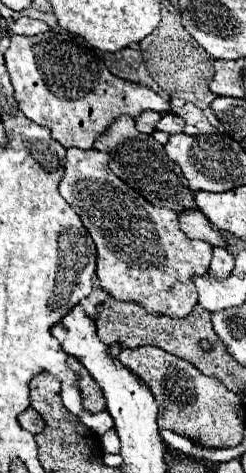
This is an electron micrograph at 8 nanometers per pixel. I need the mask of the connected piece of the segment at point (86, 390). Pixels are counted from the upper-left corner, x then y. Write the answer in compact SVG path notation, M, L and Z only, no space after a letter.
M71 356L67 358L67 366L77 374L83 410L87 410L87 412L91 412L91 414L105 410L103 390L99 390L99 386L95 386L95 380L91 380L91 374L87 374L87 372L83 370L83 366L79 366L79 362L75 362L75 358L71 358Z

